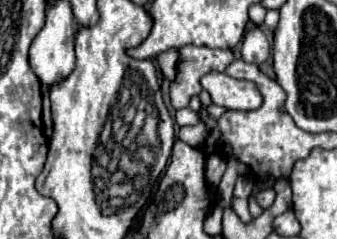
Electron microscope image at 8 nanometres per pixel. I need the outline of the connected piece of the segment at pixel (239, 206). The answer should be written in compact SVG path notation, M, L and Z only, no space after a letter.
M232 199L232 207L234 207L234 211L238 213L238 217L240 217L244 223L252 223L254 217L250 215L246 201L236 201L236 199Z

